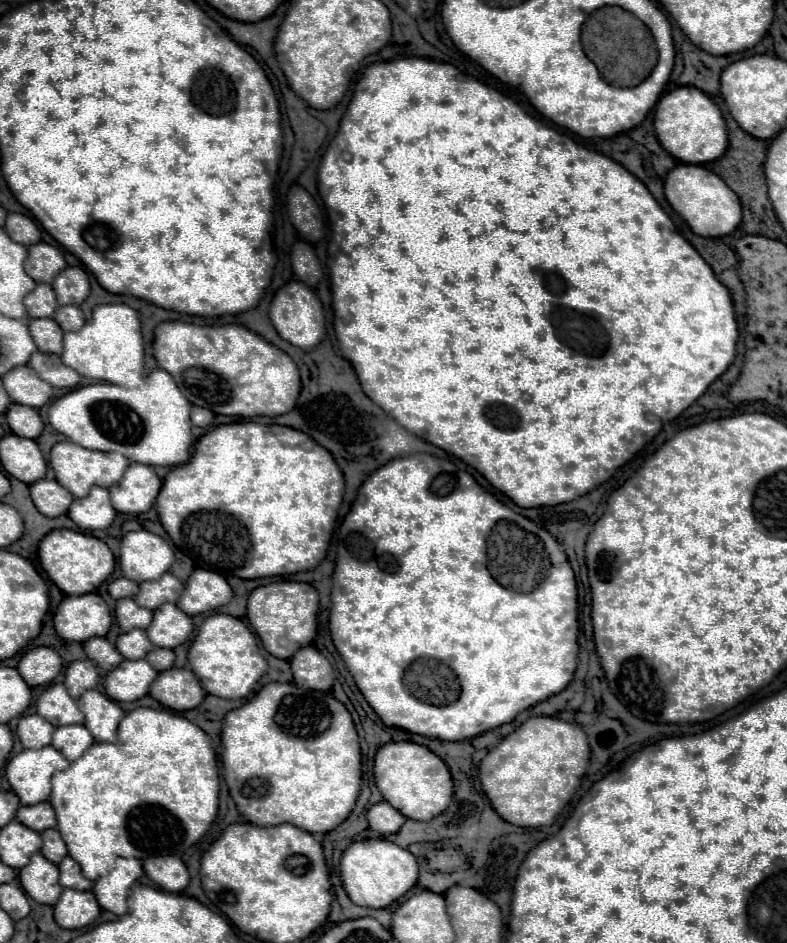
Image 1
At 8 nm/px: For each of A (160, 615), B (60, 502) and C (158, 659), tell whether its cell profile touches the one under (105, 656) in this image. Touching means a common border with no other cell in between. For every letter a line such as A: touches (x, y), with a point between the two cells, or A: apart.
A: apart
B: apart
C: apart

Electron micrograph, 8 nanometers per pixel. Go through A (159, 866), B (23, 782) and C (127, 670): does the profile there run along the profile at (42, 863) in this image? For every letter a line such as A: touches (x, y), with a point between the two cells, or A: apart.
A: apart
B: apart
C: apart

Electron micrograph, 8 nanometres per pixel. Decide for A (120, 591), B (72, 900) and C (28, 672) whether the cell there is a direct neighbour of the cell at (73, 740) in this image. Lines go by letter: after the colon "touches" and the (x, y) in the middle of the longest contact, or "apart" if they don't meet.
A: apart
B: apart
C: apart

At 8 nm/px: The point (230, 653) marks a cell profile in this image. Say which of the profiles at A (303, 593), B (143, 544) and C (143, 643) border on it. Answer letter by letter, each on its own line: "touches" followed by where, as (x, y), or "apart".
A: touches (257, 639)
B: apart
C: apart

